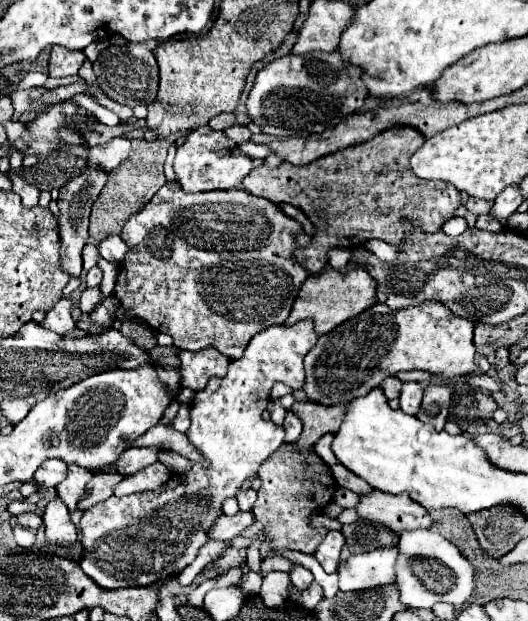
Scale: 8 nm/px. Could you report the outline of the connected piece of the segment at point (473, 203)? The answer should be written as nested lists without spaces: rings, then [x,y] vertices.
[[[470,198],[466,202],[466,208],[468,208],[468,212],[480,216],[480,214],[488,214],[488,210],[492,208],[492,202],[480,202],[480,198]]]

